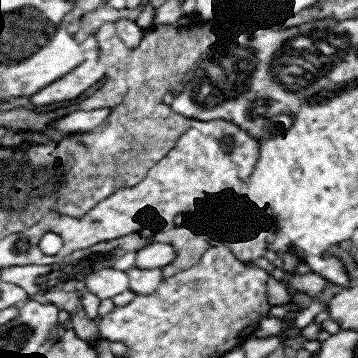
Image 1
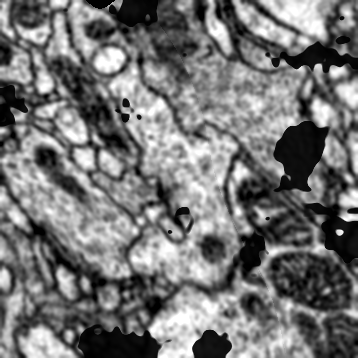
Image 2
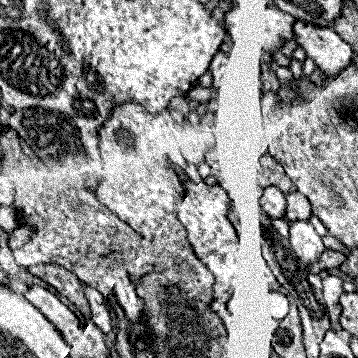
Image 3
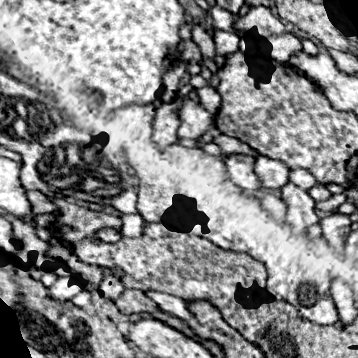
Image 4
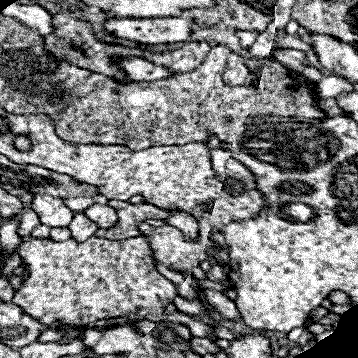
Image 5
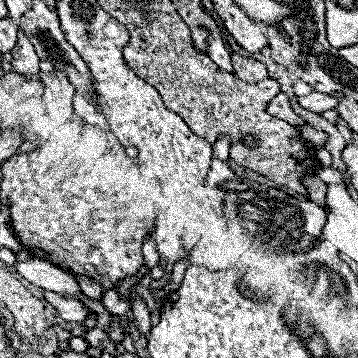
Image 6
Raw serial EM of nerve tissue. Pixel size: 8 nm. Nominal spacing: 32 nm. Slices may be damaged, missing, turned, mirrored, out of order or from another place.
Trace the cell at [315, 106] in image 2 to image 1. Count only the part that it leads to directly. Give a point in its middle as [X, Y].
[147, 17]

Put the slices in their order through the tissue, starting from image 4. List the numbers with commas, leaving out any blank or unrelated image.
4, 6, 5, 1, 3, 2

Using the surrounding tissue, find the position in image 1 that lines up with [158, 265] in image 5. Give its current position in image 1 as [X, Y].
[243, 261]

